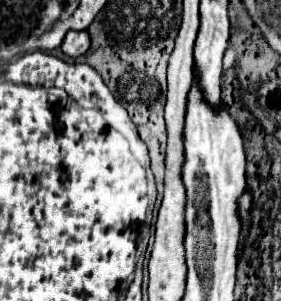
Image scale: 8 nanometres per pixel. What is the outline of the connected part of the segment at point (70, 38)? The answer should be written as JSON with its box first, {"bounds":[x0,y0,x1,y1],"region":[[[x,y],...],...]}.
{"bounds":[61,31,89,57],"region":[[[69,31],[61,43],[61,51],[69,57],[79,57],[89,49],[89,33],[87,31]]]}

